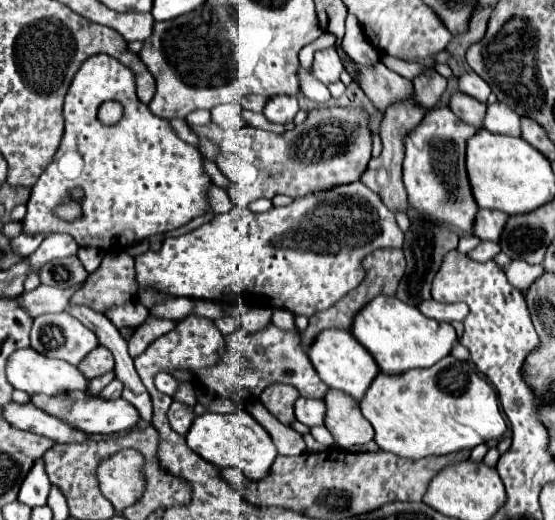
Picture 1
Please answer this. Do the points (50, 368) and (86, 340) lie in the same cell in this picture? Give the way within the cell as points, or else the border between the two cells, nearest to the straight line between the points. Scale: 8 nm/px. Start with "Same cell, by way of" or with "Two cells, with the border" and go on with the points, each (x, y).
Two cells, with the border (30, 346), (33, 349), (35, 349), (37, 353), (42, 353), (47, 357), (68, 361), (73, 365), (78, 365)

